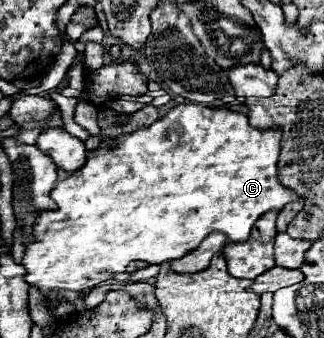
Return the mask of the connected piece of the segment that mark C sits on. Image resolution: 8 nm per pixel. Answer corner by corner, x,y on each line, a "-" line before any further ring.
178,104
174,108
168,110
168,114
160,120
156,120
152,126
148,128
140,128
138,132
130,132
130,134
122,134
118,138
114,138
114,146
104,148
104,150
92,150
88,152
88,160
84,164
82,170
78,170
76,174
70,174
68,178
64,178
62,182
56,184
56,188
50,192
52,200
56,202
55,210
42,210
40,216
34,223
34,252
32,248
26,250
26,256
22,260
24,268
26,268
26,282
38,286
38,290
46,296
52,290
76,290
76,292
84,292
88,288
98,286
100,282
108,280
108,276
116,274
116,272
124,272
126,266
134,260
144,260
148,264
160,264
166,260
174,260
178,256
184,256
186,252
194,250
208,234
212,232
222,232
226,234
228,242
242,242
248,240
250,230
254,226
254,222
268,210
276,210
280,212
286,204
302,200
296,192
292,192
290,188
284,188
284,184
280,184
278,178
278,156
280,156
280,128
254,128
250,126
246,114
242,112
234,112
230,108
206,108
206,106
198,106
198,104

